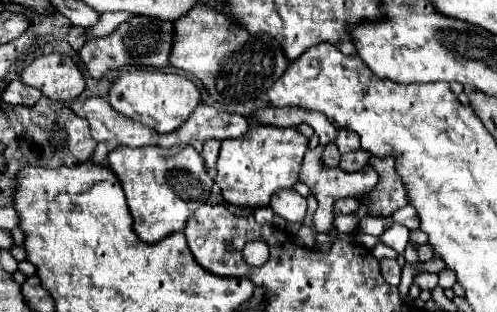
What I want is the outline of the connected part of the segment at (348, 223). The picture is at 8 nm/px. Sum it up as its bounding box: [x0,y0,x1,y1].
[333,214,357,234]

